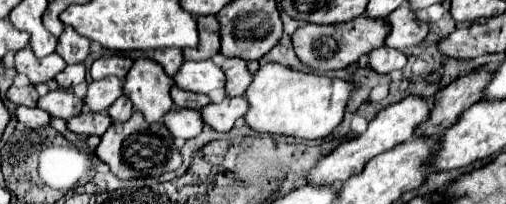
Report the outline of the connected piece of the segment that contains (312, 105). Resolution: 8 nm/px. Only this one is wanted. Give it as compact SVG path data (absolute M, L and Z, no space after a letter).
M279 63L263 65L245 91L249 111L245 113L245 125L257 133L291 135L299 139L323 139L341 121L347 99L353 85L343 79L329 79L315 73L301 73Z

